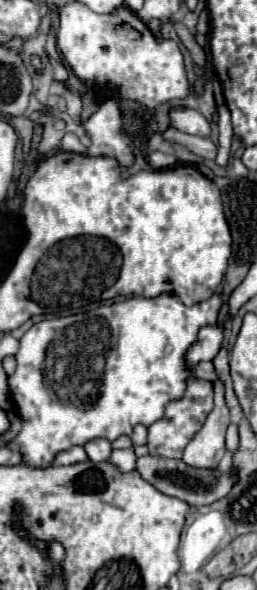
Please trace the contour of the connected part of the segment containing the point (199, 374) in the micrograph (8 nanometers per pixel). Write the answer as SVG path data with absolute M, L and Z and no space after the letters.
M200 362L200 364L196 366L196 370L194 370L194 376L196 376L196 378L202 378L202 380L210 380L210 382L214 382L214 380L218 378L212 362Z

